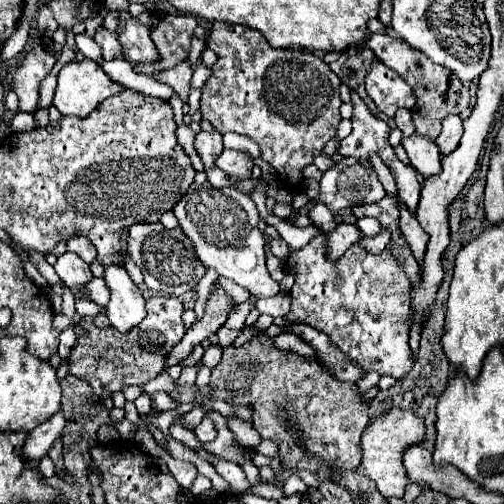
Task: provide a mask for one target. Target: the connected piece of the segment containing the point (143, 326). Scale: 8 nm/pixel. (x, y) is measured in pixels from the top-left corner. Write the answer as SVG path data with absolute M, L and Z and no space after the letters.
M151 297L147 301L147 317L137 327L133 327L129 333L123 333L121 337L119 337L119 331L97 329L93 325L93 317L83 317L75 325L75 333L77 333L79 343L75 345L75 349L71 351L71 357L69 357L71 373L79 379L85 379L93 387L93 393L99 395L101 399L109 397L113 391L121 391L127 385L139 385L141 387L143 383L155 379L165 369L165 359L167 359L169 351L183 339L183 335L185 335L185 325L181 321L183 311L185 311L183 303L175 297Z

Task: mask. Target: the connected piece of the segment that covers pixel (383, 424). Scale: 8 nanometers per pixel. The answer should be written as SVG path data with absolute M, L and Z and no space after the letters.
M387 411L387 415L377 417L373 425L369 425L361 437L361 471L377 485L379 493L383 497L403 497L409 477L405 475L405 467L401 463L401 453L405 447L411 447L413 443L423 443L425 441L425 423L419 415L413 411Z

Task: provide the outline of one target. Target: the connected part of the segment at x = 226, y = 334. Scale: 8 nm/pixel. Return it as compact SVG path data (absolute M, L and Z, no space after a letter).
M221 327L221 329L217 331L218 344L225 349L225 347L229 347L229 345L234 342L237 335L239 335L239 331L231 331L231 329L227 329L227 327Z

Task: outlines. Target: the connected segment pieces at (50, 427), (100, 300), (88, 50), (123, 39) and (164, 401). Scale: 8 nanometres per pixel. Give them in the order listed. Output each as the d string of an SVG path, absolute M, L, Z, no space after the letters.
M57 411L57 415L53 415L53 419L47 419L47 423L41 423L39 427L35 427L29 433L25 447L23 447L23 455L29 461L39 461L49 451L53 441L61 435L63 427L65 427L65 417L61 411Z
M97 277L91 279L91 281L85 285L85 289L87 289L87 295L93 299L93 303L97 303L97 305L101 305L101 307L107 305L109 289L107 289L107 285L105 285L103 279L97 279Z
M75 35L75 43L77 43L77 49L85 57L89 57L89 59L99 59L101 57L101 47L93 39L89 39L85 35Z
M117 11L117 13L119 13L119 21L123 23L117 35L125 59L129 59L131 65L153 63L157 59L157 47L151 41L151 29L139 23L137 19L133 19L129 11Z
M157 391L153 395L153 405L159 409L159 411L169 411L169 409L177 409L177 403L165 393L165 391Z

